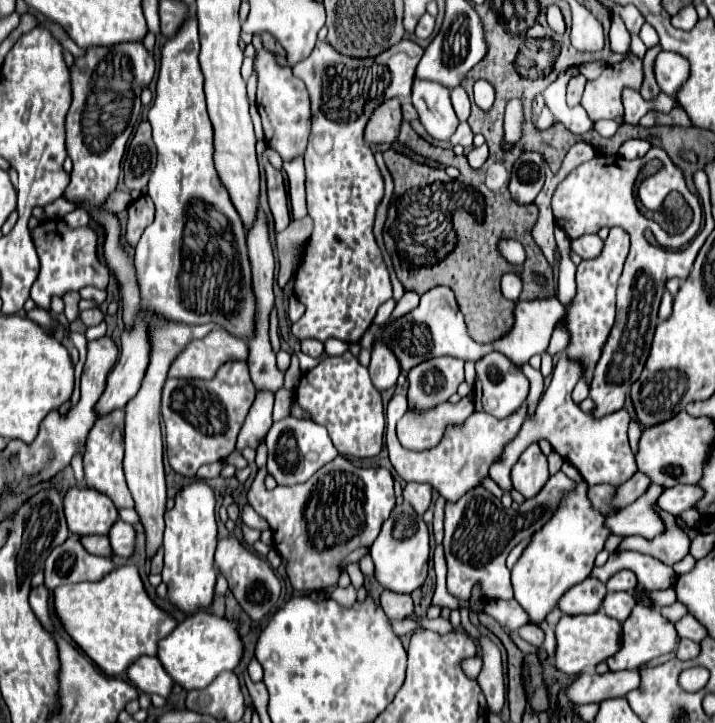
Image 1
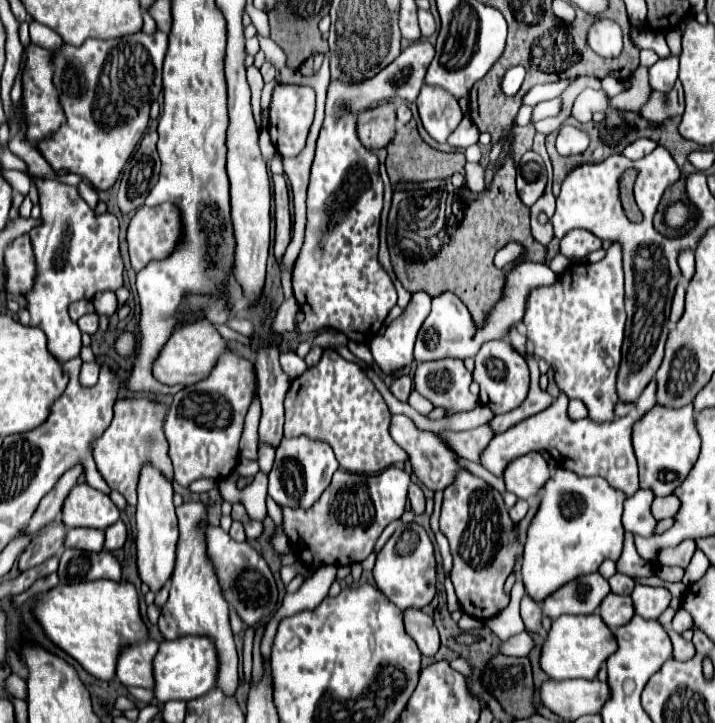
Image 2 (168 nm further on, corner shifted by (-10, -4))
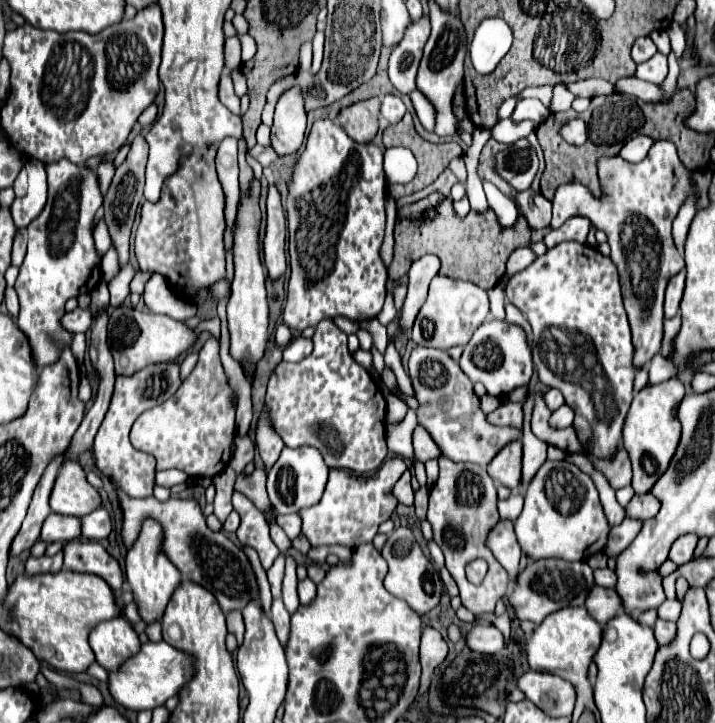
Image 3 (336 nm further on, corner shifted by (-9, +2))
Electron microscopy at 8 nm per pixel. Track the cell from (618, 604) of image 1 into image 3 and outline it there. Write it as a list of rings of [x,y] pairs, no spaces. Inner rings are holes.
[[[597,585],[597,589],[591,589],[585,607],[593,619],[597,619],[601,625],[607,625],[615,615],[623,611],[623,601],[615,589]]]

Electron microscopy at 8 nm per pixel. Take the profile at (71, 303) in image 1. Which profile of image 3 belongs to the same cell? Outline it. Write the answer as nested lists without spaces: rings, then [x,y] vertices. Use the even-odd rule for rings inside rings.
[[[84,333],[75,334],[70,348],[79,365],[81,365],[84,361],[87,347],[88,342],[85,334]]]

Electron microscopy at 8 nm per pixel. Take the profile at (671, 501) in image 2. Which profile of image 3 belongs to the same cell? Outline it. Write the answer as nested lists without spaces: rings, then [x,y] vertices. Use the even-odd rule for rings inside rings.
[[[645,493],[645,495],[635,495],[631,499],[631,505],[627,505],[625,513],[627,513],[627,517],[647,521],[647,519],[655,517],[659,513],[659,509],[661,509],[661,501],[653,493]]]

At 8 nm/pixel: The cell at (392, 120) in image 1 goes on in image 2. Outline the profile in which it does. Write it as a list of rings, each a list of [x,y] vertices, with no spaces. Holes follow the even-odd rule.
[[[386,101],[374,109],[368,109],[356,121],[356,133],[360,143],[368,149],[386,147],[396,135],[396,107],[392,101]]]

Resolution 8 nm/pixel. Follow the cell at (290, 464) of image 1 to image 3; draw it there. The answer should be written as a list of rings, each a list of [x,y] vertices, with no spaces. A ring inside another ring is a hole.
[[[285,447],[275,461],[275,465],[269,469],[267,477],[267,493],[269,501],[275,507],[277,513],[297,513],[303,507],[315,505],[325,489],[329,475],[329,467],[323,461],[323,455],[315,447],[297,447],[289,449]]]

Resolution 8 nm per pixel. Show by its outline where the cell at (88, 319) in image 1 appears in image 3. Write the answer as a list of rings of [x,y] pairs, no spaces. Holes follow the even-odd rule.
[[[75,309],[63,315],[63,327],[71,333],[85,333],[93,323],[93,315],[89,309]]]

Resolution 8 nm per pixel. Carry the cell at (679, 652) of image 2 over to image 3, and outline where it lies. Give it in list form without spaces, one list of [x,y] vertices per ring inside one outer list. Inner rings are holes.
[[[657,619],[657,625],[653,627],[655,631],[655,639],[659,645],[669,645],[673,639],[675,639],[675,633],[677,633],[677,625],[673,621],[663,621],[663,619]]]

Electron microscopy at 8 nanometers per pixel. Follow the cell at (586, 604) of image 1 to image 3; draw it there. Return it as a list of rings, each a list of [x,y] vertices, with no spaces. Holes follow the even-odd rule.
[[[563,559],[529,561],[529,565],[519,573],[517,587],[509,595],[509,603],[515,607],[517,617],[521,621],[533,621],[535,625],[539,625],[547,615],[563,607],[585,605],[585,599],[593,587],[595,587],[593,569],[585,561],[577,563],[567,563]]]

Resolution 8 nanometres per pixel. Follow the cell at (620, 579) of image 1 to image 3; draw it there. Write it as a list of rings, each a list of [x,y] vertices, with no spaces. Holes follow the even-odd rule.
[[[605,567],[605,569],[597,569],[595,571],[595,583],[601,587],[615,587],[617,585],[617,575],[613,569]]]

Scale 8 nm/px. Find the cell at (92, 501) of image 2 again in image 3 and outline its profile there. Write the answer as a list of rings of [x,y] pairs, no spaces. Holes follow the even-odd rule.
[[[67,461],[57,475],[51,493],[51,509],[59,515],[85,517],[101,505],[103,499],[97,489],[87,483],[83,467],[77,461]]]

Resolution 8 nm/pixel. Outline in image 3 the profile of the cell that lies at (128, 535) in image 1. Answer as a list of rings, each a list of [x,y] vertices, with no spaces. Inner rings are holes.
[[[97,509],[95,513],[89,513],[87,517],[81,519],[83,521],[83,537],[93,539],[93,541],[103,541],[109,537],[113,523],[111,523],[111,515],[107,509]]]

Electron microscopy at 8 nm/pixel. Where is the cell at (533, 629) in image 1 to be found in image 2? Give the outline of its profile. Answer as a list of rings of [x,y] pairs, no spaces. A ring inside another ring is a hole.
[[[522,631],[522,633],[518,633],[518,635],[514,635],[514,637],[506,639],[506,641],[502,641],[500,647],[498,647],[498,651],[502,655],[508,655],[508,657],[526,657],[526,653],[530,653],[532,645],[534,643],[532,643],[530,635],[526,631]]]

